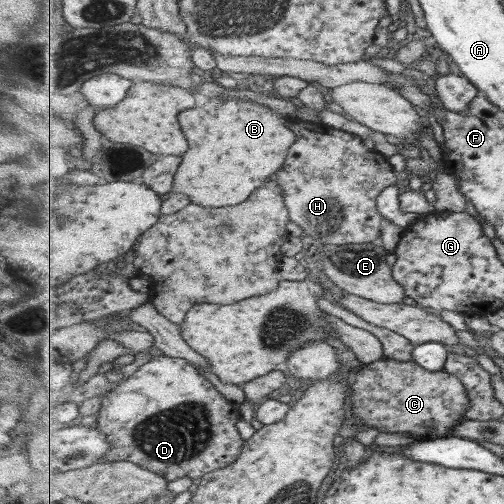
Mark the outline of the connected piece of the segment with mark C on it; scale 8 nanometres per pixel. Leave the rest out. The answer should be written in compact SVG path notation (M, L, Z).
M381 359L361 365L349 391L354 416L380 432L399 432L423 441L443 438L466 418L471 397L458 376L445 370L431 372L414 360Z

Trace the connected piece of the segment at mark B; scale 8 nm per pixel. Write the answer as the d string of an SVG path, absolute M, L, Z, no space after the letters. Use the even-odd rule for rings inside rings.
M213 97L203 108L183 111L181 114L183 132L191 140L191 130L197 132L197 146L183 156L183 164L177 172L174 189L165 193L165 198L182 192L193 198L193 204L203 204L207 208L235 206L245 202L259 186L263 186L271 174L282 170L290 148L298 136L288 126L290 118L279 116L277 112L255 102L229 97Z

